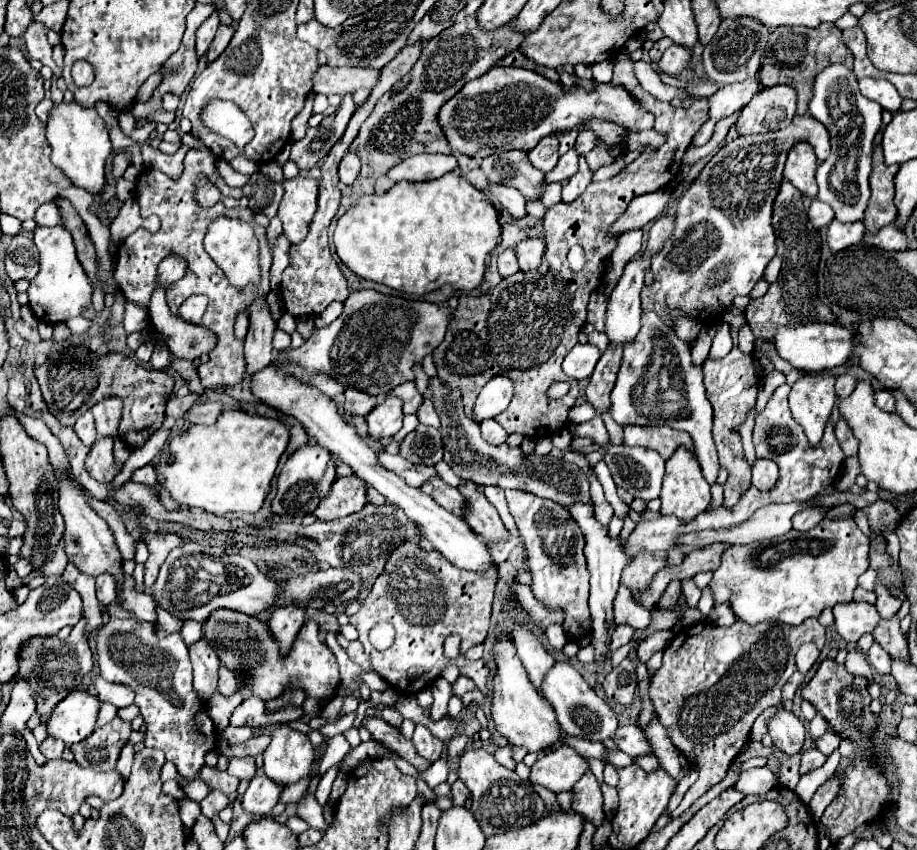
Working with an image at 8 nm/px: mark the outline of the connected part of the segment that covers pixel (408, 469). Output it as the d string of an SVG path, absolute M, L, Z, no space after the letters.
M386 450L378 452L378 458L380 458L380 466L386 466L386 470L392 470L396 476L400 476L404 482L408 482L408 486L414 486L414 488L422 486L430 476L436 474L436 470L432 466L406 462L402 456L388 454Z

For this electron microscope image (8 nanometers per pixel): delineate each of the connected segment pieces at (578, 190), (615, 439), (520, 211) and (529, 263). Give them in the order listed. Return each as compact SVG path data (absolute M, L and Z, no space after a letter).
M582 154L580 156L580 168L578 168L578 172L570 178L568 186L562 188L562 202L576 200L588 188L590 182L592 182L592 172L590 172L590 168L586 164L586 156Z
M606 410L606 412L602 412L602 414L600 414L600 418L604 421L612 445L623 444L623 426L616 424L608 410Z
M490 184L490 192L500 200L502 208L508 210L514 218L524 218L528 214L526 212L526 200L516 188L510 188L504 184Z
M522 240L518 246L516 246L516 256L518 256L518 264L520 264L520 270L532 270L536 266L540 266L542 262L542 240Z

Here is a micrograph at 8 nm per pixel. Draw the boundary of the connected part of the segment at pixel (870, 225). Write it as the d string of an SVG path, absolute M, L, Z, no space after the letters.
M874 148L872 156L872 174L870 174L870 190L872 196L866 206L864 224L866 232L876 234L882 226L896 222L896 204L894 204L894 176L900 166L888 166L882 156L882 148Z

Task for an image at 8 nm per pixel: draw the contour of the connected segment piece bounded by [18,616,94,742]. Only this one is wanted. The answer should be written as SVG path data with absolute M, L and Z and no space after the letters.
M82 616L82 620L72 628L72 634L66 640L58 640L56 636L34 638L22 646L18 676L28 678L32 682L34 692L36 692L36 704L38 704L36 710L42 716L42 724L36 728L36 740L38 742L44 742L44 738L48 736L46 728L44 728L44 720L48 718L52 708L62 698L66 698L78 684L82 684L82 680L90 674L90 670L94 666L92 650L88 646L88 636L84 634L84 630L86 630L86 618Z

